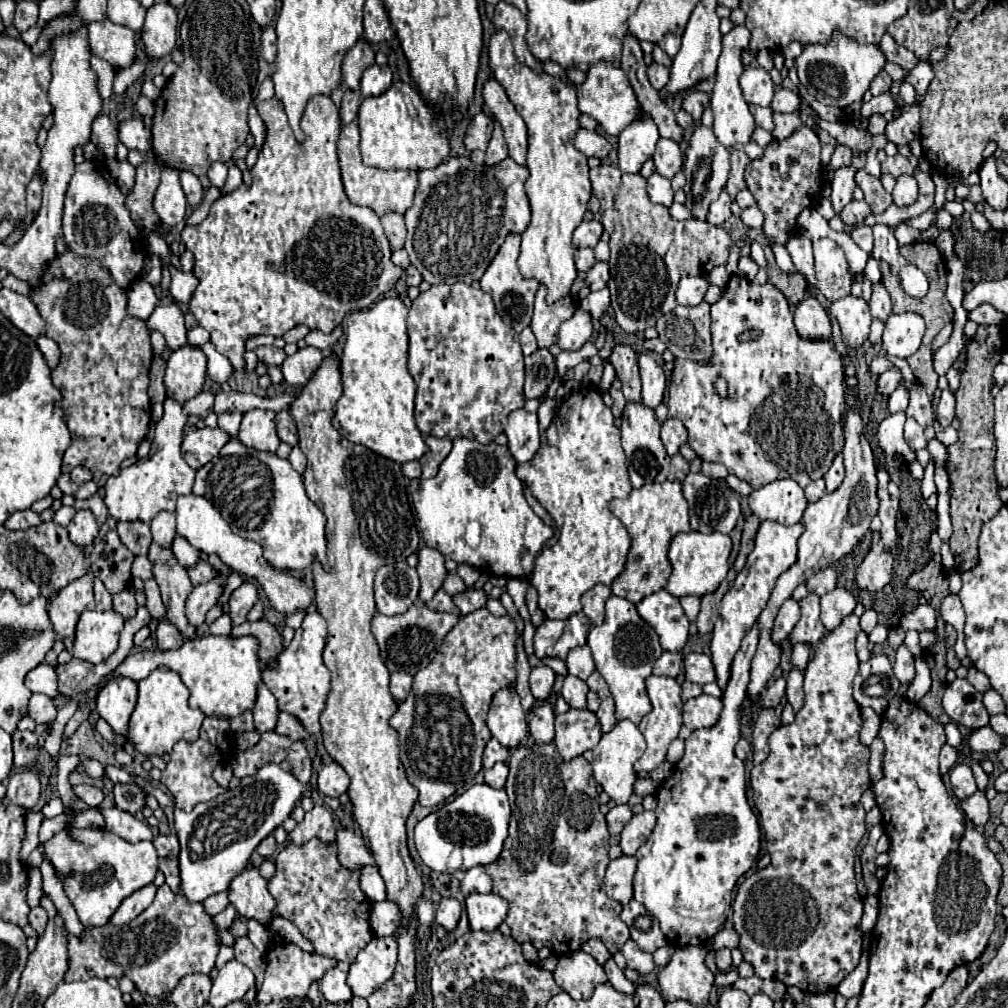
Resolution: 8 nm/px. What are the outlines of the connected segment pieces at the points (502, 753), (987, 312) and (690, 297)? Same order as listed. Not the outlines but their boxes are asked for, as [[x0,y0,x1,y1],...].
[[483,737,509,769],[969,303,1007,325],[677,277,709,305]]

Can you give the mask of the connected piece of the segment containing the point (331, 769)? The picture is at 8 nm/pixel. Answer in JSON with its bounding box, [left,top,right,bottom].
[319,763,349,797]

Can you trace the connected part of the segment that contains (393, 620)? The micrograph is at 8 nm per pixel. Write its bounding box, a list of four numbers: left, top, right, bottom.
[371,603,459,675]

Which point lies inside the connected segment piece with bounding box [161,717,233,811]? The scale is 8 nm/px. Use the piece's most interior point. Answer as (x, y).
(188, 775)

